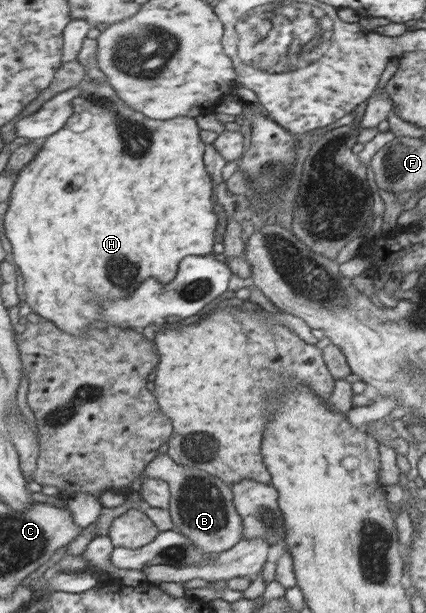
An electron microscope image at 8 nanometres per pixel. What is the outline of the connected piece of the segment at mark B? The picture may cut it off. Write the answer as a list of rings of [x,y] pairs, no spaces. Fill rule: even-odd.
[[[164,453],[158,455],[147,463],[144,470],[139,477],[136,479],[136,483],[141,480],[141,477],[154,477],[154,479],[163,479],[168,483],[169,490],[171,491],[171,499],[169,505],[170,517],[172,517],[172,523],[178,533],[186,535],[188,541],[202,549],[205,553],[219,554],[224,550],[232,548],[244,537],[244,525],[242,525],[242,517],[238,515],[236,507],[234,507],[234,493],[232,493],[231,485],[219,479],[215,475],[210,475],[208,472],[196,469],[190,465],[178,465],[170,457],[170,455]]]

